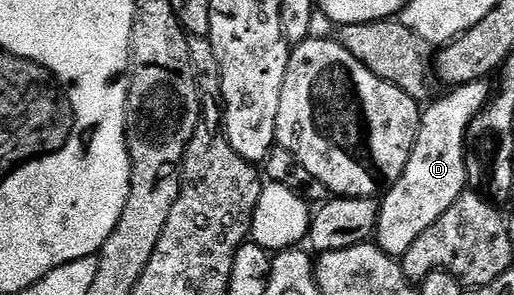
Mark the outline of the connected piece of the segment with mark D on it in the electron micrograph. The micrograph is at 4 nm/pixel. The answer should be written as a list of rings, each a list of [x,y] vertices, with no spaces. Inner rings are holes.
[[[480,81],[456,87],[448,90],[444,99],[426,104],[428,107],[425,107],[419,120],[419,132],[413,145],[413,153],[409,157],[409,165],[405,165],[405,173],[401,173],[397,182],[387,188],[379,204],[379,219],[376,221],[373,239],[386,255],[403,256],[409,245],[413,245],[413,241],[417,241],[417,237],[421,237],[421,233],[425,233],[425,229],[429,229],[429,225],[433,225],[433,221],[437,221],[441,213],[445,213],[445,209],[449,209],[449,205],[453,205],[453,201],[457,201],[457,197],[468,186],[467,153],[471,122],[476,115],[483,112],[483,106],[493,94],[492,84],[491,87],[489,84],[490,82]]]

